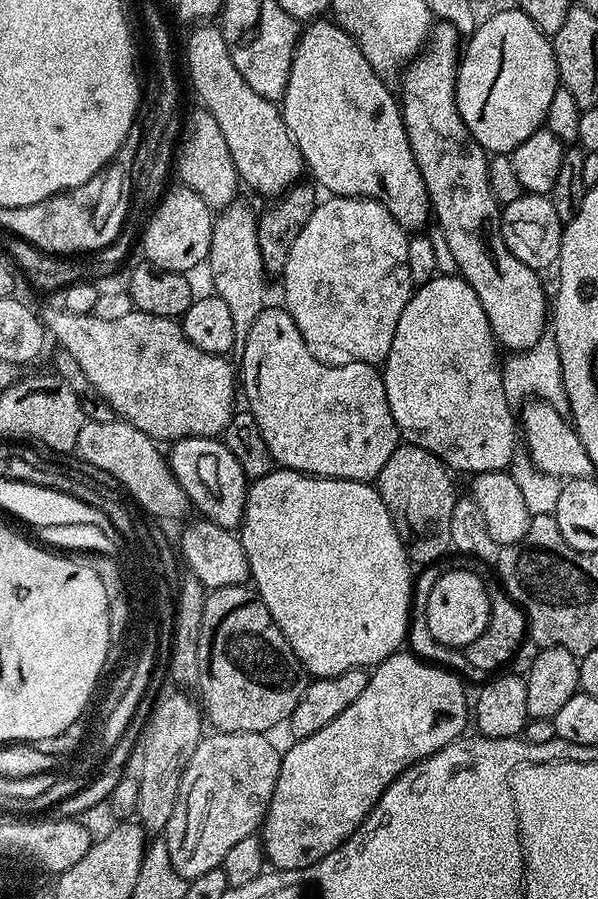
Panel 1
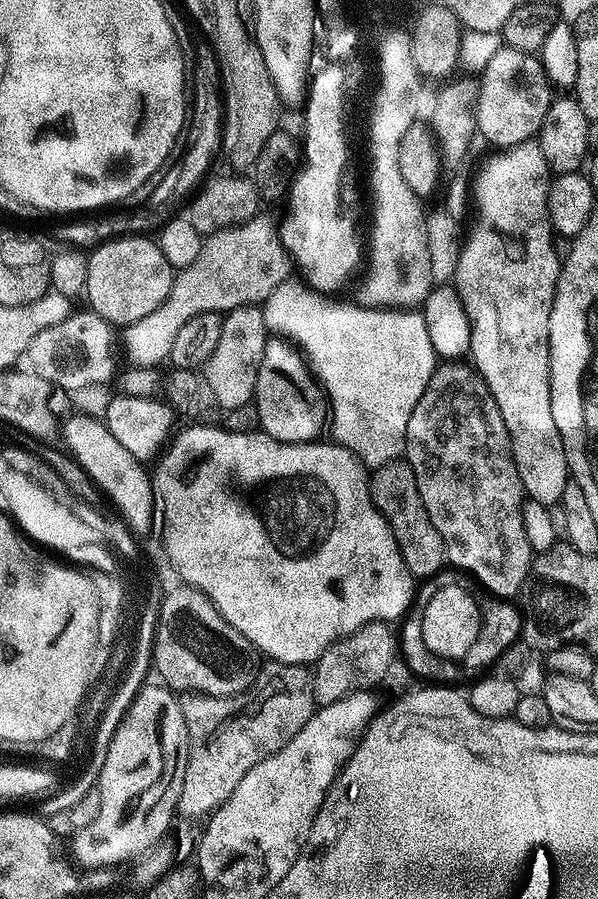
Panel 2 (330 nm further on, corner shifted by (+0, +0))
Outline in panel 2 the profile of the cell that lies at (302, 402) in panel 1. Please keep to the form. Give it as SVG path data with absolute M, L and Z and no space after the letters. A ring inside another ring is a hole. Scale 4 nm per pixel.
M279 338L269 339L264 347L256 375L254 403L260 428L283 444L306 444L315 441L323 428L325 431L326 408L322 403L322 390L297 349Z

